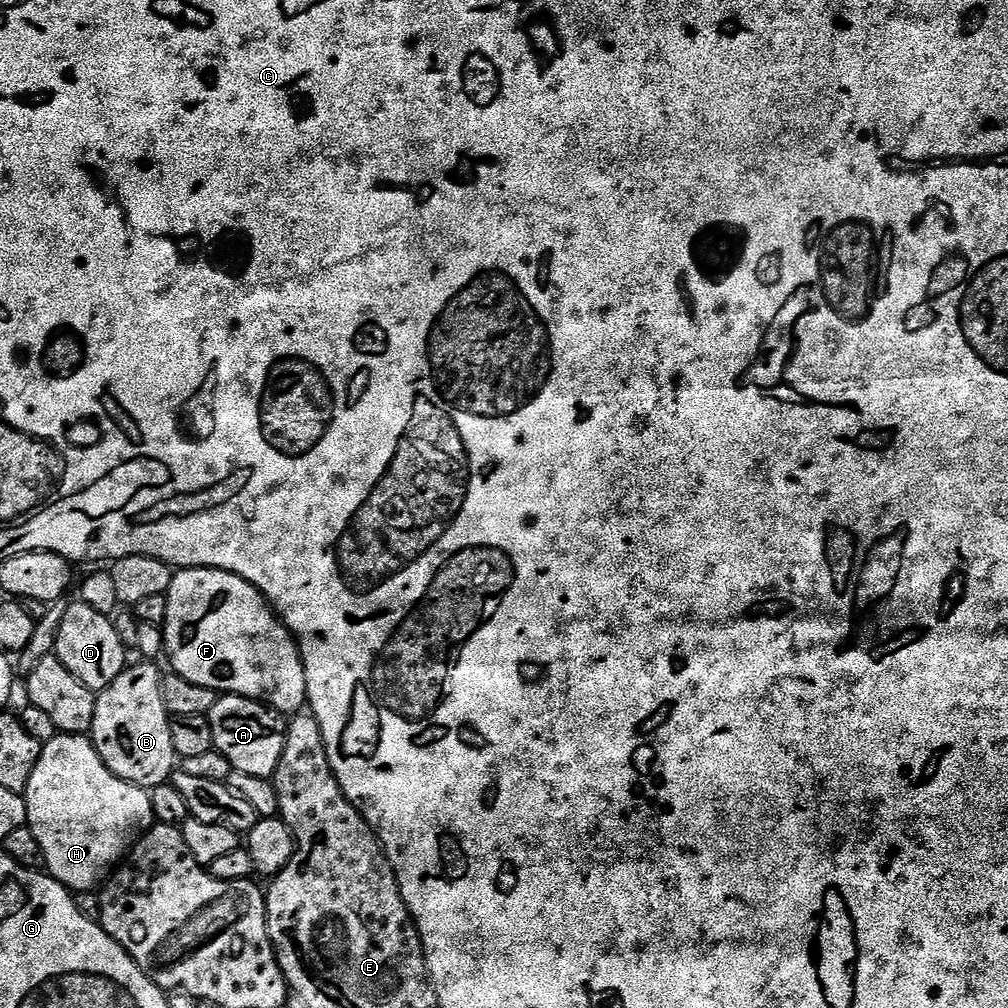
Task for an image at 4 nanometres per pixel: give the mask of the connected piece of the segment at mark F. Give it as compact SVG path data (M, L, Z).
M182 568L173 575L168 591L168 605L166 606L166 618L162 625L164 631L164 652L166 659L172 663L171 671L177 676L186 678L186 682L194 682L194 686L206 686L217 694L231 694L245 696L248 700L258 700L261 704L267 704L281 714L296 714L307 705L308 690L306 670L300 657L300 645L288 631L288 627L280 621L279 616L272 611L272 605L261 592L250 582L246 582L241 576L235 576L232 572L223 572L217 568Z

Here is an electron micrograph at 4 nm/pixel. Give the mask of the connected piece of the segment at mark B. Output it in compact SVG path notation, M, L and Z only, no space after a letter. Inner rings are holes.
M139 662L133 666L125 667L122 674L118 674L118 678L114 678L114 682L110 682L110 686L106 686L101 692L95 693L96 705L94 706L94 722L92 723L92 730L90 739L94 747L98 750L98 754L102 758L102 762L106 762L108 769L115 774L118 778L122 778L131 784L137 784L139 788L153 789L160 784L167 784L171 781L173 773L178 768L178 757L174 748L174 734L172 733L173 717L168 711L166 702L164 701L164 676L160 672L159 663L156 662Z

